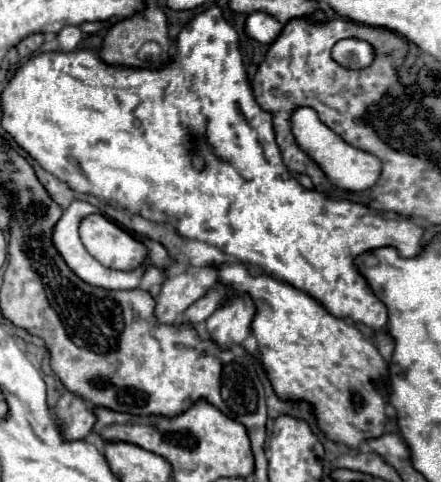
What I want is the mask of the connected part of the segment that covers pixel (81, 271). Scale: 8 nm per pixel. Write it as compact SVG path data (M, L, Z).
M73 201L73 203L63 211L63 215L61 215L61 219L57 221L57 225L53 227L53 235L51 235L53 247L59 251L59 255L61 255L63 261L67 263L67 267L69 267L79 279L83 279L83 281L89 283L89 285L103 287L103 289L135 289L135 287L139 287L139 281L141 281L141 275L143 275L143 269L145 269L143 265L137 267L137 269L133 269L133 271L115 271L115 269L103 267L99 261L95 261L95 259L85 251L85 247L83 247L83 243L81 243L81 239L79 239L77 229L79 229L79 223L81 223L83 217L97 213L97 211L99 211L99 209L97 209L95 205L91 205L91 203L87 203L87 201Z

